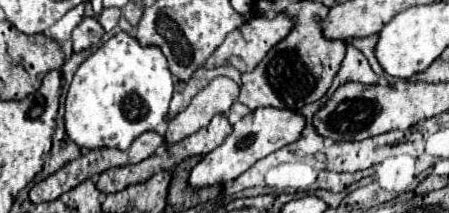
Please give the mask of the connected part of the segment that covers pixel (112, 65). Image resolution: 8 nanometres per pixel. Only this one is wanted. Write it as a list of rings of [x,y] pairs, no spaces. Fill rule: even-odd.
[[[121,32],[109,38],[95,54],[91,54],[75,72],[65,100],[65,132],[79,148],[119,148],[127,150],[143,132],[155,130],[167,118],[173,96],[173,80],[163,52],[157,46],[139,46],[135,38]]]

